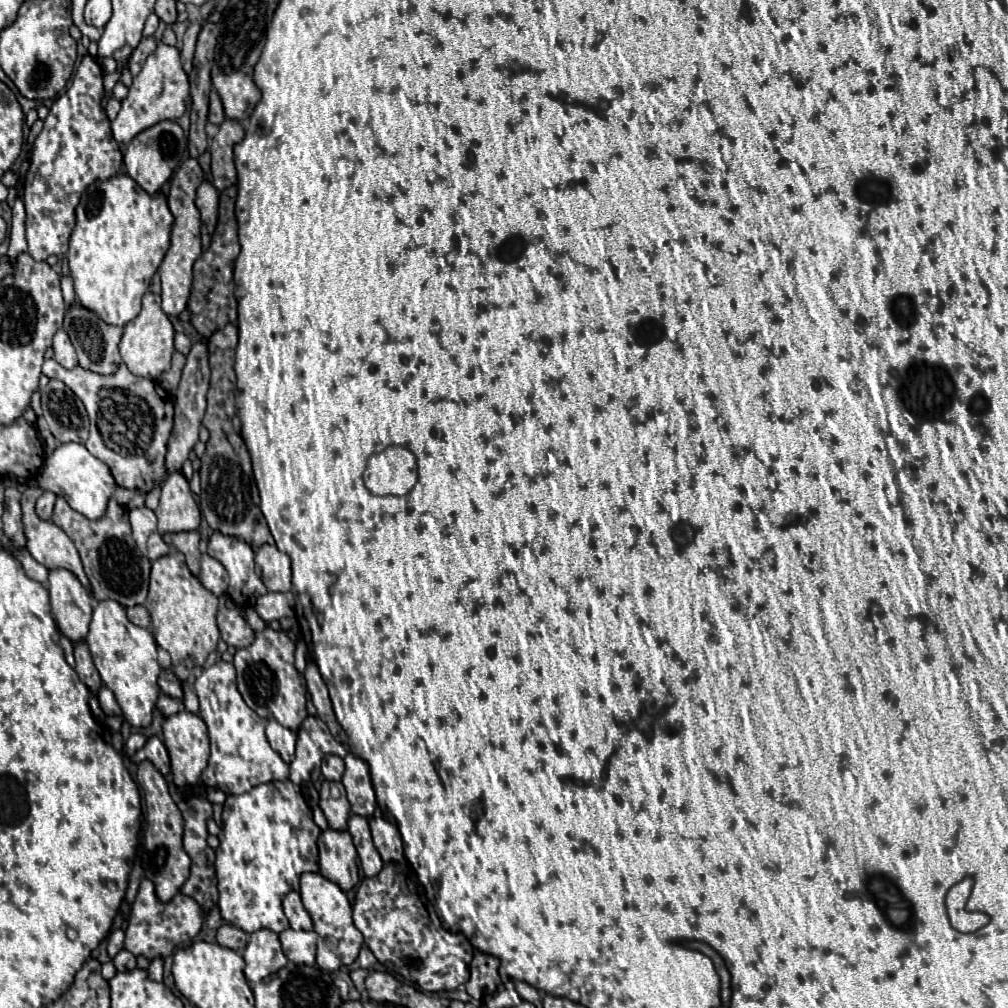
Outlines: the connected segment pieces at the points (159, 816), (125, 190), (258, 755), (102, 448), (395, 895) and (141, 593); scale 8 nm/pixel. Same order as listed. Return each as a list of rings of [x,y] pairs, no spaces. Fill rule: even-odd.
[[[149,760],[139,762],[137,782],[139,782],[141,790],[145,792],[145,806],[147,806],[147,828],[143,832],[143,846],[141,846],[143,870],[145,870],[145,876],[149,880],[153,880],[157,898],[159,900],[171,900],[179,892],[181,884],[187,880],[189,866],[191,866],[191,860],[185,854],[183,844],[181,844],[183,816],[181,816],[177,804],[173,802],[173,798],[169,794],[169,788],[167,788],[163,774]]]
[[[115,174],[107,180],[95,180],[81,194],[75,208],[75,228],[69,240],[69,268],[75,282],[75,294],[85,308],[93,308],[107,324],[125,326],[141,310],[141,298],[149,288],[151,276],[157,272],[167,248],[173,228],[173,214],[163,192],[149,196],[131,176]]]
[[[217,662],[209,668],[203,668],[201,676],[195,680],[195,692],[201,704],[199,714],[209,728],[211,740],[209,766],[201,776],[205,786],[221,788],[225,794],[241,794],[257,784],[289,778],[289,766],[269,746],[265,738],[265,722],[243,702],[237,690],[233,664]]]
[[[53,358],[43,362],[43,374],[47,378],[65,382],[85,404],[91,424],[85,448],[109,466],[117,486],[135,488],[147,494],[151,492],[149,488],[165,480],[165,452],[173,428],[173,402],[171,396],[157,382],[133,376],[125,368],[125,364],[121,364],[115,374],[103,376],[81,366],[67,370]]]
[[[387,862],[383,870],[373,878],[363,878],[353,902],[353,920],[357,930],[363,934],[365,946],[373,956],[399,980],[415,984],[423,992],[443,992],[457,990],[469,980],[469,964],[473,958],[473,946],[461,932],[449,932],[441,926],[441,920],[427,900],[423,886],[419,884],[415,872],[399,862]]]
[[[57,496],[51,520],[73,540],[91,584],[91,596],[95,600],[117,600],[125,608],[145,602],[151,562],[137,550],[131,536],[127,510],[123,506],[119,506],[115,500],[109,500],[103,518],[91,522],[89,518],[69,508],[65,498]]]

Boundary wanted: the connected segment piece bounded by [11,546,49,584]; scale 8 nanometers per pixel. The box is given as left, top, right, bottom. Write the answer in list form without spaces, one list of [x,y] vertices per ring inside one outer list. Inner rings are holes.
[[[11,546],[11,554],[21,562],[23,570],[27,572],[29,578],[33,578],[33,580],[37,580],[37,582],[41,582],[41,584],[47,582],[47,574],[49,574],[49,570],[47,570],[43,564],[39,564],[27,550]]]

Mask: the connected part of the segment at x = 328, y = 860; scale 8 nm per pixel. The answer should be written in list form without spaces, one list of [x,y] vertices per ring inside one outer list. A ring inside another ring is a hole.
[[[327,828],[325,832],[321,832],[317,846],[321,874],[339,884],[343,890],[353,888],[359,882],[359,868],[357,850],[349,832]]]

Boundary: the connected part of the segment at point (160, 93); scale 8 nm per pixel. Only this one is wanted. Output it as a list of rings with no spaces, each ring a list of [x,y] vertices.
[[[157,44],[157,50],[147,58],[139,76],[133,78],[127,98],[121,102],[121,110],[117,118],[111,122],[113,136],[119,144],[129,144],[141,130],[161,122],[161,120],[177,120],[185,112],[185,98],[189,94],[189,80],[183,72],[179,50],[175,46]]]

